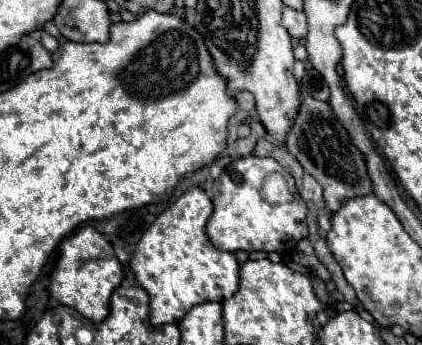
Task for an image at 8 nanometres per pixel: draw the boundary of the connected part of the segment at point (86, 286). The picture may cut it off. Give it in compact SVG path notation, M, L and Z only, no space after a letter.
M81 227L67 235L59 245L59 261L51 275L51 297L75 309L85 319L99 323L109 315L109 299L123 279L123 269L111 243L93 227Z

